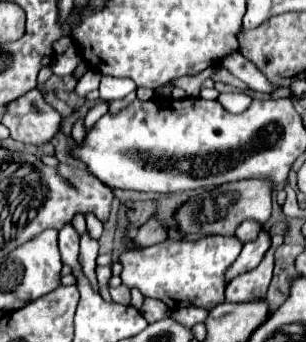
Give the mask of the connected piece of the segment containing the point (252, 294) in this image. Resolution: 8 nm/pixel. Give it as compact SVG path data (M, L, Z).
M274 235L271 238L271 247L263 261L259 263L259 267L255 267L253 271L247 271L239 277L235 277L227 289L225 289L225 301L229 303L249 303L251 299L265 299L267 295L267 287L271 283L271 273L274 269L274 253L279 245L284 243L281 235Z

